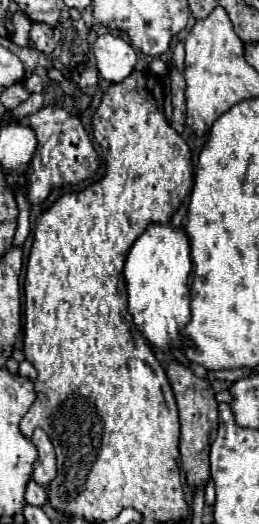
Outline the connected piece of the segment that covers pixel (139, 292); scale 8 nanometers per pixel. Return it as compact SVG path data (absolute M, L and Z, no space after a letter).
M149 225L147 231L135 241L125 261L125 283L129 293L129 313L139 333L161 351L187 349L193 341L181 331L191 319L189 303L189 273L191 249L183 229L171 225Z

